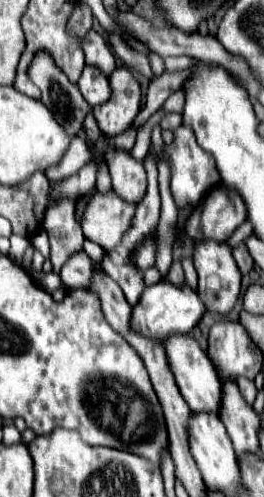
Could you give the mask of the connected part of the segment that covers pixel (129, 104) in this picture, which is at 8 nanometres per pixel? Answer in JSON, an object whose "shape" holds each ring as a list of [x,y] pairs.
{"shape":[[[119,67],[109,75],[113,95],[107,103],[93,107],[99,129],[107,137],[123,133],[141,109],[141,87],[127,67]]]}

